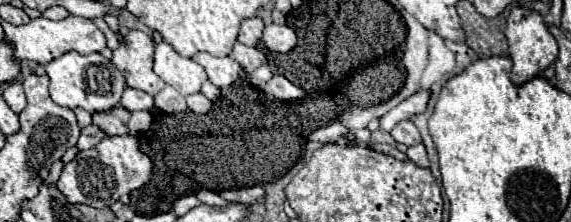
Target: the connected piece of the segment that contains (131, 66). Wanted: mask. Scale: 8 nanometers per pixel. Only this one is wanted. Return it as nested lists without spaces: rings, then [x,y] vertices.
[[[131,30],[121,46],[113,52],[111,64],[121,70],[129,88],[137,88],[155,96],[165,82],[153,72],[153,42],[145,32]]]

